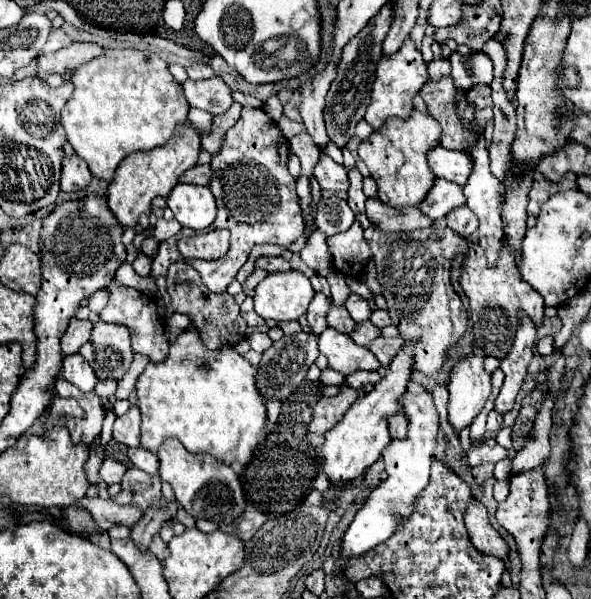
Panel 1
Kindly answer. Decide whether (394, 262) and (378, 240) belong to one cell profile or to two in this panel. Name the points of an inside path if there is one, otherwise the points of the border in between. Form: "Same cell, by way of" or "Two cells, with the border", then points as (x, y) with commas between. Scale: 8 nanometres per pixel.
Same cell, by way of (385, 253)

